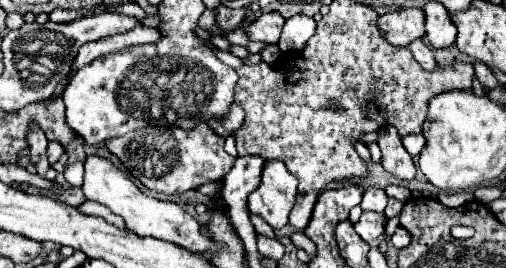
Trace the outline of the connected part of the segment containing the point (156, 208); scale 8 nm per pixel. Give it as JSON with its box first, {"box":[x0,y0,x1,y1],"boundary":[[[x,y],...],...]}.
{"box":[83,156,215,252],"boundary":[[[87,156],[85,160],[85,182],[83,182],[83,194],[87,200],[99,202],[107,206],[113,214],[119,214],[127,230],[139,234],[139,236],[153,236],[161,240],[169,240],[189,252],[205,252],[205,250],[215,250],[215,242],[199,234],[199,224],[197,220],[187,214],[179,204],[175,202],[163,202],[163,200],[153,200],[145,196],[129,178],[127,172],[119,170],[111,160],[103,156]]]}

